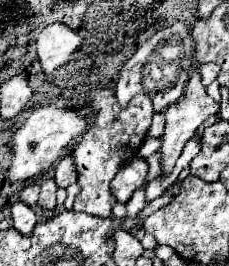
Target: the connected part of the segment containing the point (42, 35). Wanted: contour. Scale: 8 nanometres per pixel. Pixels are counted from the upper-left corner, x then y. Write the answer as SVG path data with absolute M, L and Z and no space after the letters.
M61 20L37 26L37 58L45 74L59 68L59 60L71 60L71 50L79 48L83 42L81 34L73 32Z

